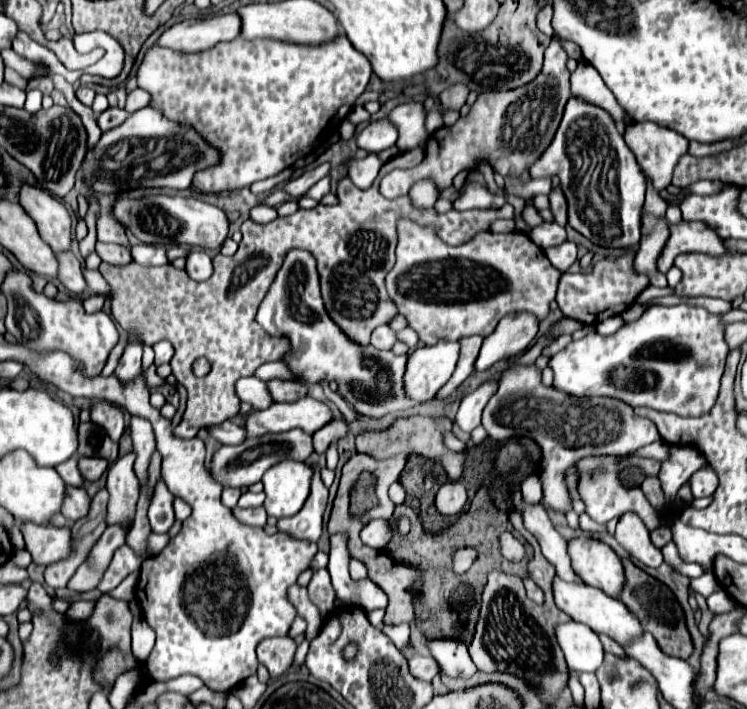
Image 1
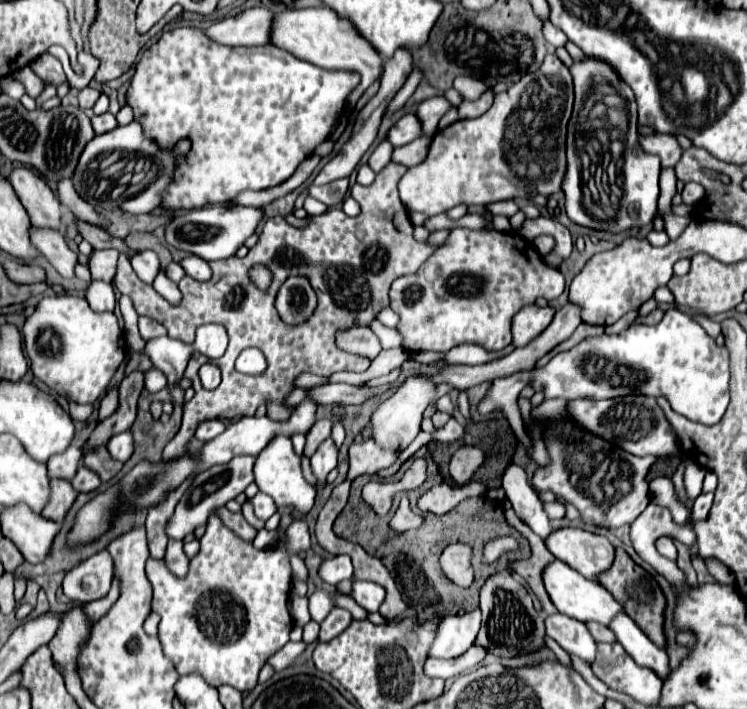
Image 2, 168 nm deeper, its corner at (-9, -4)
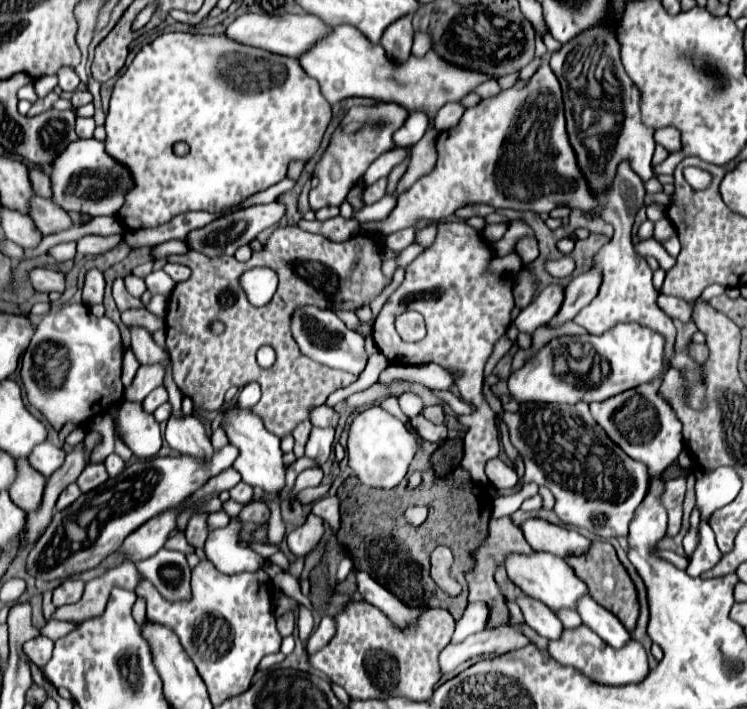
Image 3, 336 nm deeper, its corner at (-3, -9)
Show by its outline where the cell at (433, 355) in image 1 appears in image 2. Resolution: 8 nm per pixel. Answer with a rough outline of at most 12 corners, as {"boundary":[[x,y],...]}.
{"boundary":[[407,379],[369,419],[371,439],[399,453],[421,431],[435,385]]}

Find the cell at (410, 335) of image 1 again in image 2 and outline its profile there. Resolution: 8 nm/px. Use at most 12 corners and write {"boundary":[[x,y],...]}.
{"boundary":[[377,319],[369,329],[379,337],[383,349],[401,347],[401,335]]}

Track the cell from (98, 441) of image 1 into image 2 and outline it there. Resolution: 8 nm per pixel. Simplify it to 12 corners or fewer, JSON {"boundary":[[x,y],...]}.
{"boundary":[[107,447],[89,451],[83,459],[103,483],[121,471],[121,461]]}

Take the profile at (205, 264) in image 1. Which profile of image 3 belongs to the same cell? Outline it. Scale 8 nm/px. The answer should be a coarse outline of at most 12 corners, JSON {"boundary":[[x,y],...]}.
{"boundary":[[167,262],[165,270],[175,282],[191,276],[191,270],[183,264]]}

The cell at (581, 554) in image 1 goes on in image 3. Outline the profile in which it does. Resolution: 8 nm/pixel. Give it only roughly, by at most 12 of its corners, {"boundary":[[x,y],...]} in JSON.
{"boundary":[[533,518],[521,524],[537,552],[581,556],[591,540],[575,530]]}

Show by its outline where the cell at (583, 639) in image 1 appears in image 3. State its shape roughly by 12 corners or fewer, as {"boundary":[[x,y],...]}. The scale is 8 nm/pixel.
{"boundary":[[521,596],[525,622],[543,638],[563,636],[561,620],[545,604]]}

